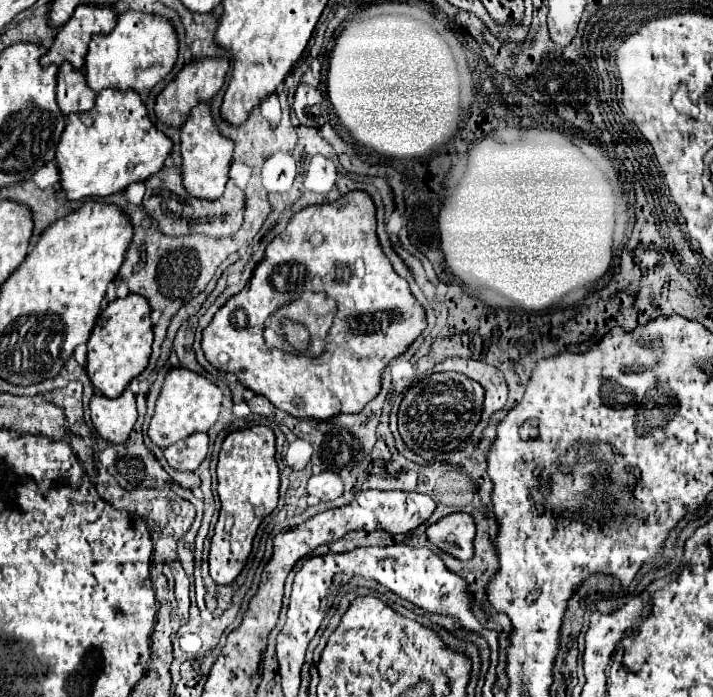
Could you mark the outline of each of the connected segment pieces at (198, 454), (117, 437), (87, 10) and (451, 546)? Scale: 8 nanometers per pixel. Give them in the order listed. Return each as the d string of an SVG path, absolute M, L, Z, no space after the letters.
M194 433L186 441L178 441L164 449L164 457L170 467L178 471L196 471L208 453L208 435Z
M130 389L116 399L96 393L90 401L90 419L98 433L110 443L124 443L136 423L136 417L136 397Z
M80 5L70 21L58 31L54 45L42 57L42 65L70 61L74 69L82 69L88 43L96 33L110 33L118 15L106 5Z
M450 513L436 525L428 527L428 539L460 561L474 557L474 533L476 525L468 513Z

